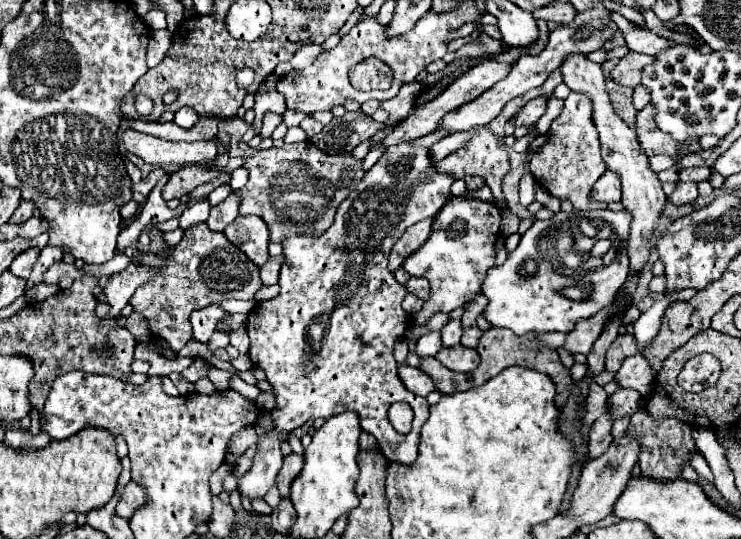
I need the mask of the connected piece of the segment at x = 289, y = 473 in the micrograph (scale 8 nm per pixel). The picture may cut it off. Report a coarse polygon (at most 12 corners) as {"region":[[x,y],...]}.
{"region":[[298,454],[284,458],[278,474],[282,498],[290,498],[292,480],[300,474],[304,458]]}

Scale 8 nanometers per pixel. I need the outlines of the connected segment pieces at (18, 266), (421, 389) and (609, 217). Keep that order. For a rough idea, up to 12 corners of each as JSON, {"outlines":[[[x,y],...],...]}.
{"outlines":[[[40,250],[22,252],[10,264],[10,272],[18,278],[28,278]],[[398,366],[404,386],[418,396],[436,390],[420,368]],[[596,210],[616,234],[630,234],[630,214]]]}

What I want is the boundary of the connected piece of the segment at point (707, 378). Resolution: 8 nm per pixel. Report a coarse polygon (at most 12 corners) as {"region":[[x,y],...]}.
{"region":[[703,353],[685,363],[678,384],[702,392],[716,384],[720,362]]}

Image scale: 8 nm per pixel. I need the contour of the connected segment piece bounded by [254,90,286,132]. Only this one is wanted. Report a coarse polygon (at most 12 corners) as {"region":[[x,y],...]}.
{"region":[[276,90],[256,94],[254,126],[260,132],[266,112],[284,114],[284,96]]}

